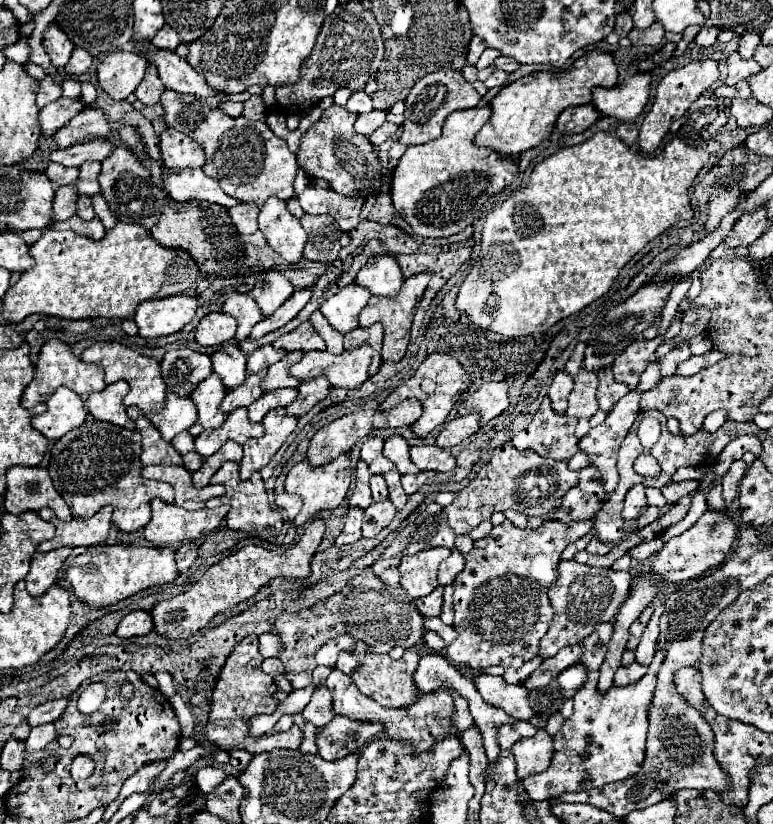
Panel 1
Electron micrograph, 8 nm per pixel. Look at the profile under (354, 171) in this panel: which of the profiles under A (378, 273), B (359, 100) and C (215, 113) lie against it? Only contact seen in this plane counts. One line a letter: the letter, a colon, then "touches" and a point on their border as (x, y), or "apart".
A: apart
B: touches (351, 111)
C: touches (297, 160)

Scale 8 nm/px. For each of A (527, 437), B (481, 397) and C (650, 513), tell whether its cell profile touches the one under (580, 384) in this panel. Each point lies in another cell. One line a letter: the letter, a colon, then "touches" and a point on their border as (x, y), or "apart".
A: touches (576, 424)
B: apart
C: apart

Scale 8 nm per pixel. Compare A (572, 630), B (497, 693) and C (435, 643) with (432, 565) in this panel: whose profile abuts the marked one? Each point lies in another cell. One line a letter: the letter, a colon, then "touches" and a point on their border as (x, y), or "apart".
A: apart
B: apart
C: apart

